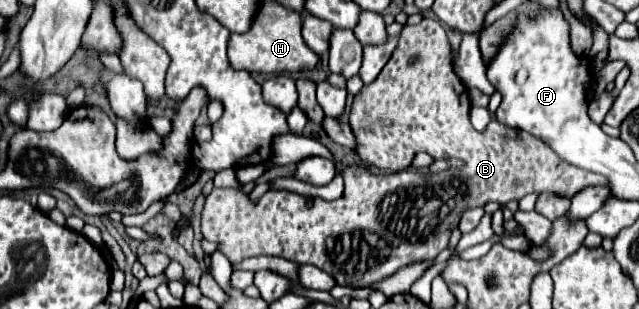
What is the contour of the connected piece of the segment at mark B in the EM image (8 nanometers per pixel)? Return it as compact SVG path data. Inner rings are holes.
M424 18L416 26L404 26L400 42L372 84L366 84L360 94L354 96L350 110L350 126L356 136L356 154L364 166L376 166L380 170L392 170L396 174L372 174L364 166L348 166L344 170L344 194L338 200L326 202L322 198L304 198L288 190L268 190L256 202L250 200L240 188L214 188L202 210L202 234L206 240L216 242L230 262L240 262L250 256L280 256L296 264L312 264L328 272L336 284L362 288L372 282L380 282L392 276L398 268L420 262L434 260L450 240L450 230L458 226L460 216L466 208L484 206L494 200L504 206L510 200L520 200L532 192L552 192L572 198L586 186L604 184L606 178L600 174L584 172L566 160L560 160L548 144L540 138L508 128L498 120L492 120L484 134L476 132L470 124L468 114L468 92L460 78L454 74L450 42L446 38L440 22ZM418 152L428 152L434 160L438 158L460 158L464 160L464 170L448 170L440 174L418 174L400 172L406 170Z

